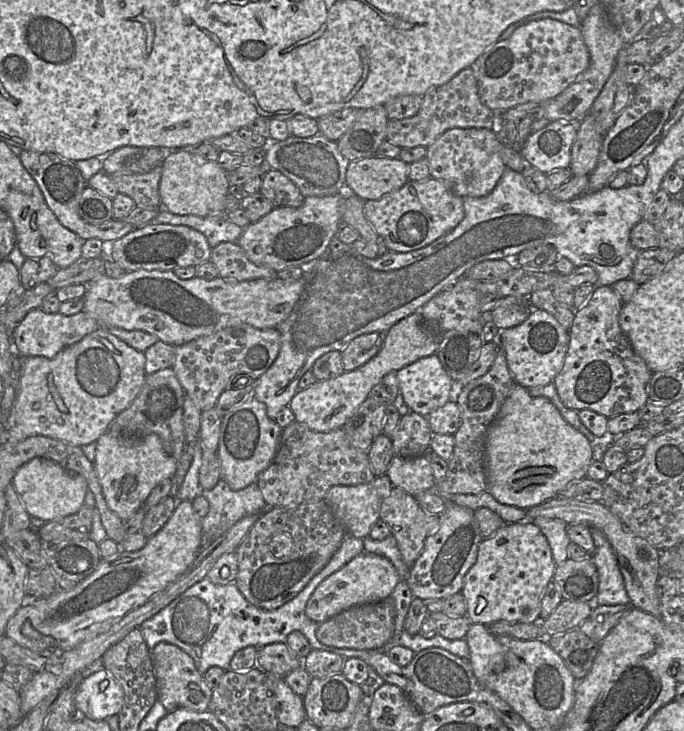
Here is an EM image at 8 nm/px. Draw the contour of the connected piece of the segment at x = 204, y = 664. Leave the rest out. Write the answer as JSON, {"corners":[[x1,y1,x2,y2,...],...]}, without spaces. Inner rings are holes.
{"corners":[[347,535,329,563,294,598,274,610,265,610,248,602,234,582,218,585,205,577,144,621,140,626,143,638,151,651,160,642,178,646,194,660,201,675,204,675,211,667,228,671,237,651,248,646,262,648,272,643,286,643,287,636,295,630,305,635,312,649,334,652,345,659,363,657,368,653,367,650,338,648,322,644,316,636,319,624,305,614,306,604,317,586,363,552,363,540]]}

